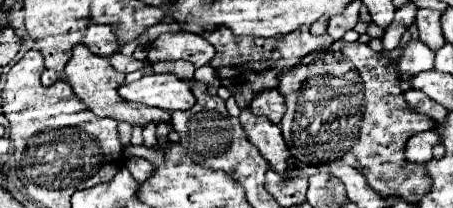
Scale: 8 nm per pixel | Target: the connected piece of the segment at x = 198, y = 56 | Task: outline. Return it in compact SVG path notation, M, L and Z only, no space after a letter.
M163 33L151 43L149 49L149 61L173 61L173 59L185 59L191 61L195 67L207 65L215 55L215 47L207 43L201 35L195 33Z

